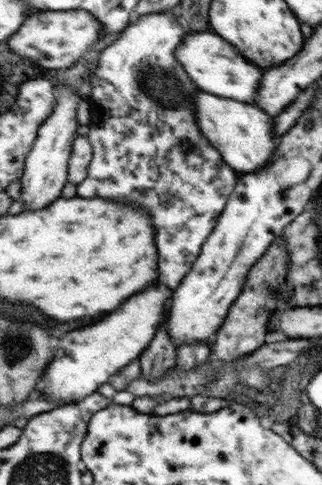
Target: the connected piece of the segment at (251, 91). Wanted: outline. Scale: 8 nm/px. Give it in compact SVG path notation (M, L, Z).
M188 31L188 41L184 41L184 49L180 49L180 65L188 69L188 77L199 88L212 95L232 98L234 101L254 105L258 100L258 89L262 85L265 71L258 65L252 65L227 38L218 37L213 31Z

